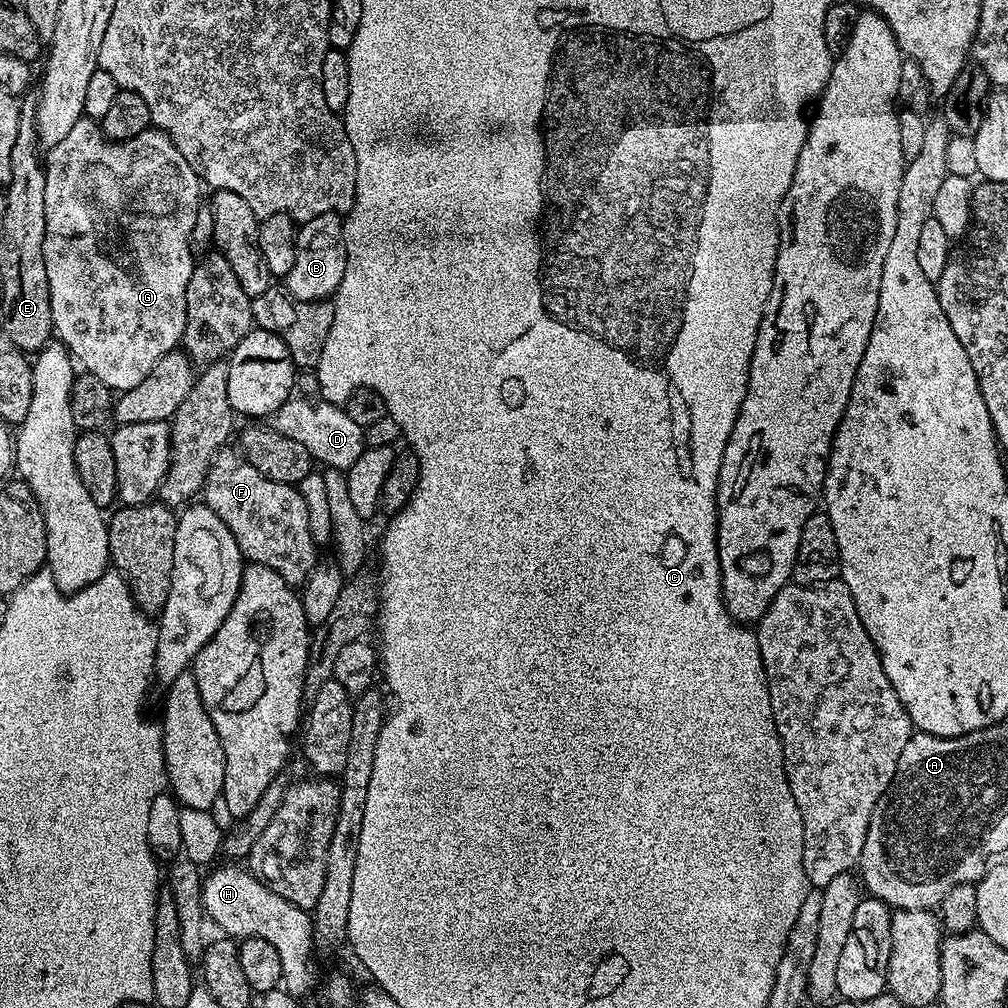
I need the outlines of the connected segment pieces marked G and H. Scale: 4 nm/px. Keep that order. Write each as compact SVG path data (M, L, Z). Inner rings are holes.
M81 118L74 122L70 134L62 138L54 147L47 149L44 164L46 178L46 238L44 239L44 261L46 262L46 278L50 282L50 310L52 311L52 327L59 343L68 349L73 361L81 364L84 372L94 374L98 382L119 394L126 390L134 390L150 370L154 370L154 362L166 353L173 351L184 339L186 326L186 286L190 286L190 274L194 263L191 250L191 230L194 229L198 210L202 207L200 188L202 181L196 172L178 154L178 146L166 133L153 126L138 134L131 142L110 142L104 135L103 127L97 121Z
M225 863L225 868L218 868L203 879L202 883L202 905L211 919L224 931L225 937L243 938L253 936L254 938L266 938L274 950L278 950L278 958L282 958L282 984L287 992L294 997L303 998L316 984L316 968L312 965L314 949L312 947L312 918L305 909L286 902L274 890L269 888L264 881L252 875L247 867L237 866L235 863Z

